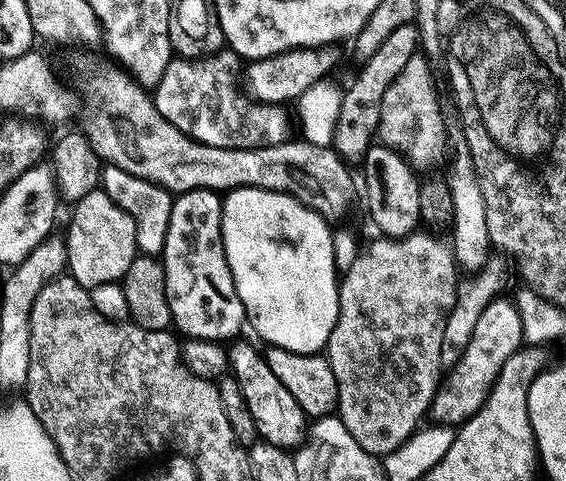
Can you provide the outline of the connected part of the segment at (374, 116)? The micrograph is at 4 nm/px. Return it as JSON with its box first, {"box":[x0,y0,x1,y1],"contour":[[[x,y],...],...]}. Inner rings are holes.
{"box":[331,23,419,162],"contour":[[[416,23],[399,26],[384,40],[383,46],[371,54],[371,58],[360,65],[361,73],[353,80],[353,85],[344,89],[339,118],[335,122],[335,132],[331,145],[334,152],[346,162],[364,161],[367,150],[374,143],[377,136],[377,127],[381,121],[381,103],[383,94],[387,94],[387,86],[395,82],[399,70],[407,66],[411,57],[418,55],[419,37]]]}

